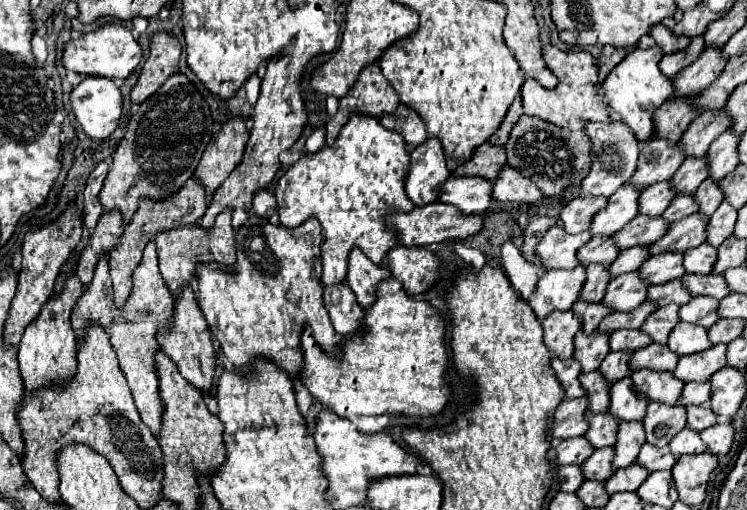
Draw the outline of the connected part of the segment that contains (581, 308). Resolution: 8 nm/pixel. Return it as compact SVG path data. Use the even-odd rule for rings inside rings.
M577 300L575 306L571 308L575 314L583 314L583 334L591 334L591 330L597 330L601 318L605 318L611 310L605 308L603 304L593 304L593 302L581 302Z

